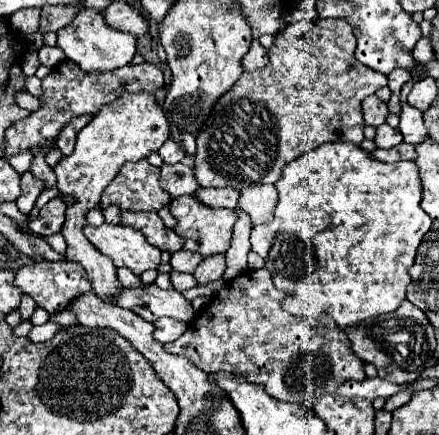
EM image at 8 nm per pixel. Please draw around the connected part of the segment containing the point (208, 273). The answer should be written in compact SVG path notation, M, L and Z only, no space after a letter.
M211 255L211 257L205 257L203 263L199 263L199 267L193 271L193 277L197 285L207 285L211 281L221 279L225 267L227 267L225 255Z

